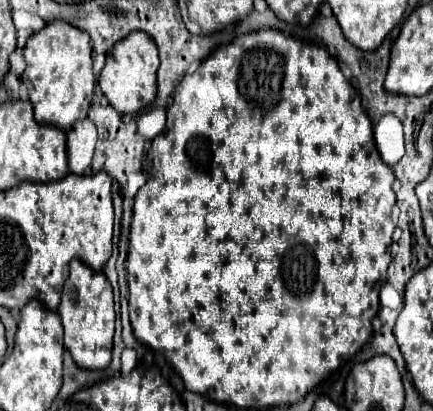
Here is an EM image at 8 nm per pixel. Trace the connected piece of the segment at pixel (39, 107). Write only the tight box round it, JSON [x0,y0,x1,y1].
[22,21,96,131]

